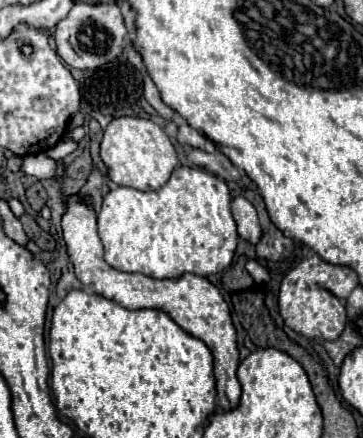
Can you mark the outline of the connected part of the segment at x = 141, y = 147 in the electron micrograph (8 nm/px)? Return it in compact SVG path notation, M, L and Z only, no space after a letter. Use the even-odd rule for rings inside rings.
M119 117L113 119L101 141L101 159L107 165L107 175L117 185L127 185L139 191L159 189L177 167L177 153L165 131L151 119Z

